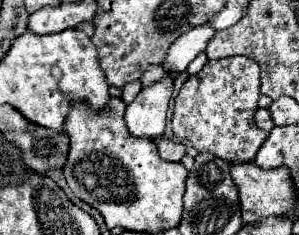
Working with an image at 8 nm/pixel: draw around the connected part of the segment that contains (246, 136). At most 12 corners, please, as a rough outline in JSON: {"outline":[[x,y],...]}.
{"outline":[[207,60],[183,84],[173,134],[253,162],[259,64]]}

